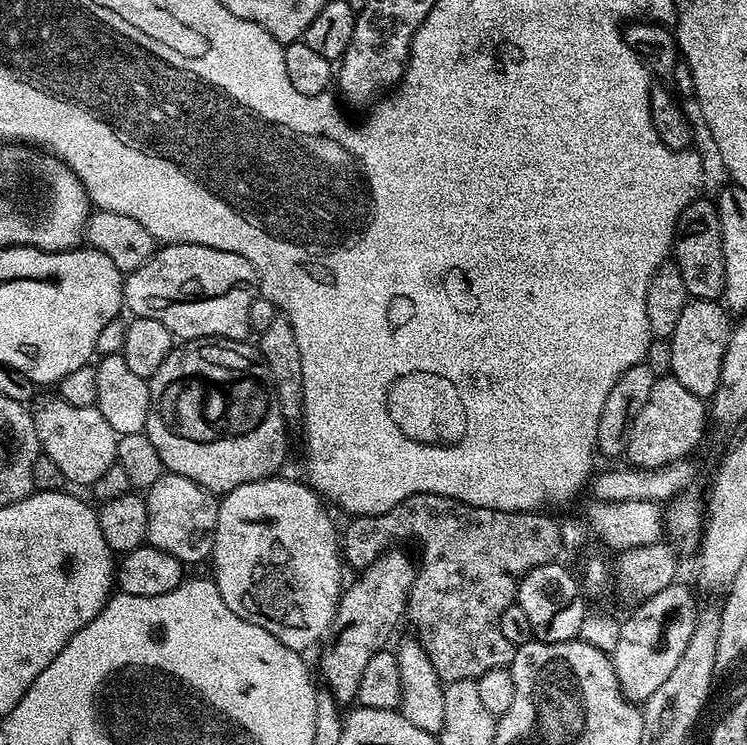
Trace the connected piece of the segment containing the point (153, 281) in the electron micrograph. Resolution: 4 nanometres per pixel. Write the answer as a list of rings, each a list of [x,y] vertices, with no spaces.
[[[164,244],[138,270],[124,277],[124,308],[133,317],[154,318],[181,341],[223,338],[244,340],[250,332],[250,302],[258,295],[256,267],[238,254],[197,244]]]

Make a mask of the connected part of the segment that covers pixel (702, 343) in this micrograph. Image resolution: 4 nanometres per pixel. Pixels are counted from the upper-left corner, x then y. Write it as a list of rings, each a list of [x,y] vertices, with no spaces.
[[[689,299],[688,305],[682,310],[682,318],[678,318],[678,326],[674,326],[674,334],[670,337],[673,360],[670,373],[690,394],[701,398],[710,398],[716,392],[718,378],[722,374],[722,358],[726,354],[726,346],[730,335],[729,313],[723,303],[714,300]]]

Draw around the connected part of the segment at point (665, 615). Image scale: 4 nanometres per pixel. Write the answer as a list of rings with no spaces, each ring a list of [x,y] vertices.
[[[673,582],[658,594],[641,601],[620,625],[618,644],[610,655],[624,696],[635,704],[648,700],[670,678],[671,671],[678,666],[678,659],[682,658],[686,643],[693,634],[698,607],[689,588],[680,583]]]

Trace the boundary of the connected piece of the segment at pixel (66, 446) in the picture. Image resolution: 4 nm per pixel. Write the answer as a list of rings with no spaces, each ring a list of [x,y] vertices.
[[[52,396],[34,408],[32,421],[42,452],[54,460],[69,485],[90,486],[98,482],[102,474],[106,474],[106,470],[110,470],[110,466],[116,463],[118,434],[110,426],[110,422],[102,418],[99,408],[71,404],[68,400],[59,400],[58,397]]]

